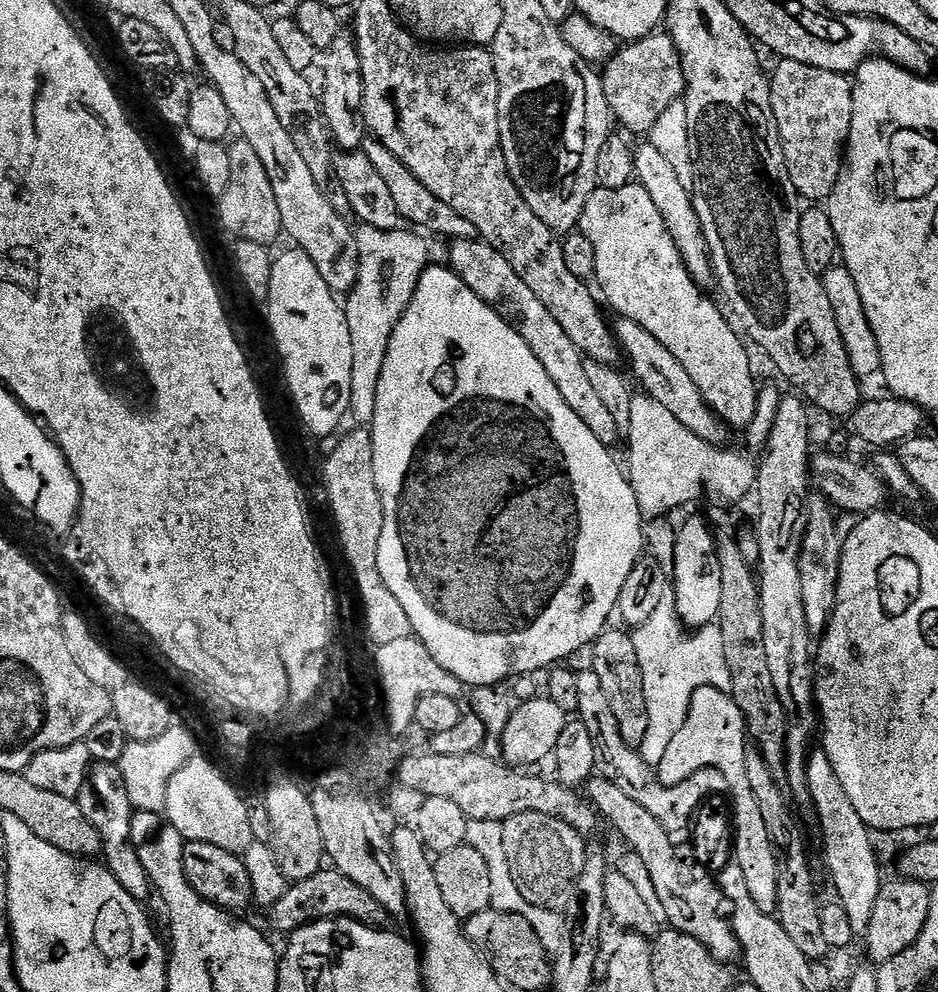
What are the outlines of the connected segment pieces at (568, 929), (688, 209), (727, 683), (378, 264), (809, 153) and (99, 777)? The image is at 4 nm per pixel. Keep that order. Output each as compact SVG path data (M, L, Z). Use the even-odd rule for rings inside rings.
M471 820L467 828L467 847L478 850L480 854L487 860L487 865L490 866L490 880L492 888L492 907L495 912L502 913L518 913L525 915L527 921L530 922L538 934L539 940L542 942L544 949L553 958L566 958L570 954L575 953L575 925L569 924L566 920L565 913L558 913L552 910L546 910L539 905L530 904L526 908L525 893L522 885L517 877L512 861L508 858L508 851L504 846L505 828L501 821L497 820Z
M644 142L641 148L635 149L635 154L635 179L646 190L646 194L650 194L654 206L658 206L670 234L675 238L676 245L680 247L680 253L684 256L684 264L688 268L688 273L695 276L697 284L701 286L713 283L712 261L702 230L702 222L696 213L693 193L686 186L682 186L682 182L678 179L678 173L674 171L674 166L670 166L668 159L653 144Z
M661 611L650 622L635 629L632 636L642 666L642 686L646 694L648 725L646 738L638 749L647 764L658 766L666 758L674 734L682 730L692 708L694 694L702 686L731 689L732 671L728 665L728 651L724 648L723 634L719 627L709 626L689 631L679 615Z
M363 225L357 231L359 280L344 304L354 347L354 377L351 379L351 417L357 425L370 426L377 410L378 382L385 366L389 342L408 309L426 269L447 261L447 245L436 238L406 228L382 231ZM444 244L444 245L443 245Z
M780 60L770 76L772 109L784 143L790 178L808 202L824 202L836 189L846 163L848 135L854 114L853 81L843 72L818 70L802 62Z
M101 763L91 773L90 787L82 796L82 807L85 814L90 818L94 830L98 830L98 834L102 838L104 843L102 856L106 861L106 867L112 871L114 878L118 878L118 882L135 900L147 901L147 896L152 896L154 892L152 880L146 874L146 866L142 866L136 848L132 844L134 809L126 788L126 782L115 763Z

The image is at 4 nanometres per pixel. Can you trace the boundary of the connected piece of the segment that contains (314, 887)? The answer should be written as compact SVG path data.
M322 870L310 877L309 880L301 880L293 883L292 888L272 909L268 912L268 920L276 932L291 934L305 928L316 920L334 920L347 918L357 920L371 928L383 929L386 913L382 904L375 900L374 896L357 882L351 881L346 874L337 870Z

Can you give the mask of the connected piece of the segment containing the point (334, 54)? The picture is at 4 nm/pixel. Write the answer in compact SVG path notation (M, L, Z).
M342 34L334 40L334 46L330 46L322 56L322 68L324 64L324 92L322 90L322 105L326 125L331 133L331 138L341 149L356 150L363 145L366 139L366 129L364 127L364 71L362 70L362 62L360 61L360 52L356 49L356 41L351 35Z

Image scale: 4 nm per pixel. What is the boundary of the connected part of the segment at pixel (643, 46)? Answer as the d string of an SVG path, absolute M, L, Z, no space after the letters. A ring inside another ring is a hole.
M667 34L643 36L627 43L603 65L602 79L606 102L625 133L651 134L662 114L681 103L685 90L682 58Z

